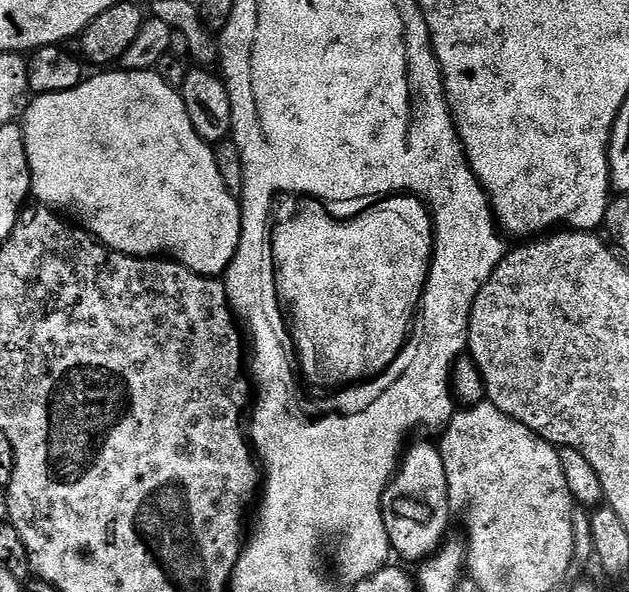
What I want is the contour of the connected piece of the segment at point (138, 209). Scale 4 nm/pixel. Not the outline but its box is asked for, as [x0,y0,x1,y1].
[22,69,242,276]

